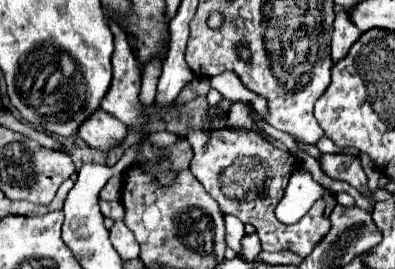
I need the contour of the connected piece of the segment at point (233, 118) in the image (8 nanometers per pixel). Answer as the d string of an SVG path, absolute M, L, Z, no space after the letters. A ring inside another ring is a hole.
M232 103L230 111L228 111L228 127L234 129L256 129L254 121L248 115L248 103Z

